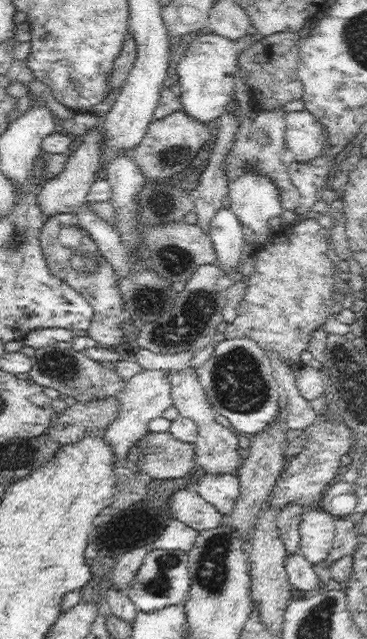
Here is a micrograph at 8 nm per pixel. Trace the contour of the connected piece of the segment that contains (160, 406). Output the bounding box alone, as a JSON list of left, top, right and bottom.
[102,369,173,463]

